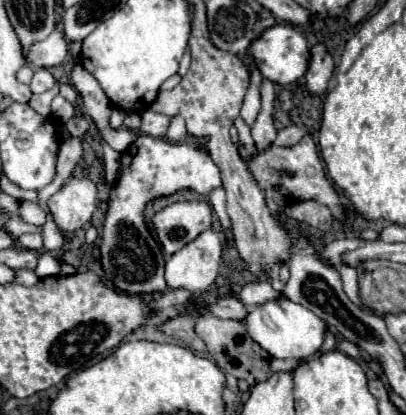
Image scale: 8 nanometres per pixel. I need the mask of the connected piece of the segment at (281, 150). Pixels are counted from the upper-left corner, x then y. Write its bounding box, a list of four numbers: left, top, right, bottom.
[246,135,348,221]

